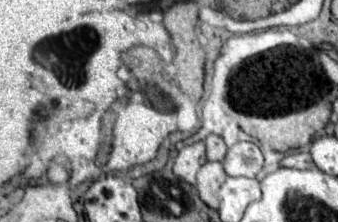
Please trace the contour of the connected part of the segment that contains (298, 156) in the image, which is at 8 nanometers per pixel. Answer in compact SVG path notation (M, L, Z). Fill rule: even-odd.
M298 151L298 153L286 155L280 165L282 167L294 167L294 169L314 169L316 167L312 157L310 157L310 153L306 153L306 151Z

